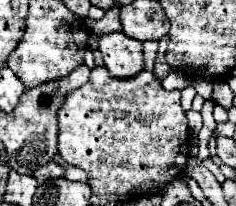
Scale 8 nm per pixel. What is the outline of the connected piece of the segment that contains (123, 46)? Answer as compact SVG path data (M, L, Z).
M125 33L101 35L99 51L113 79L131 79L143 71L143 43L125 37Z

